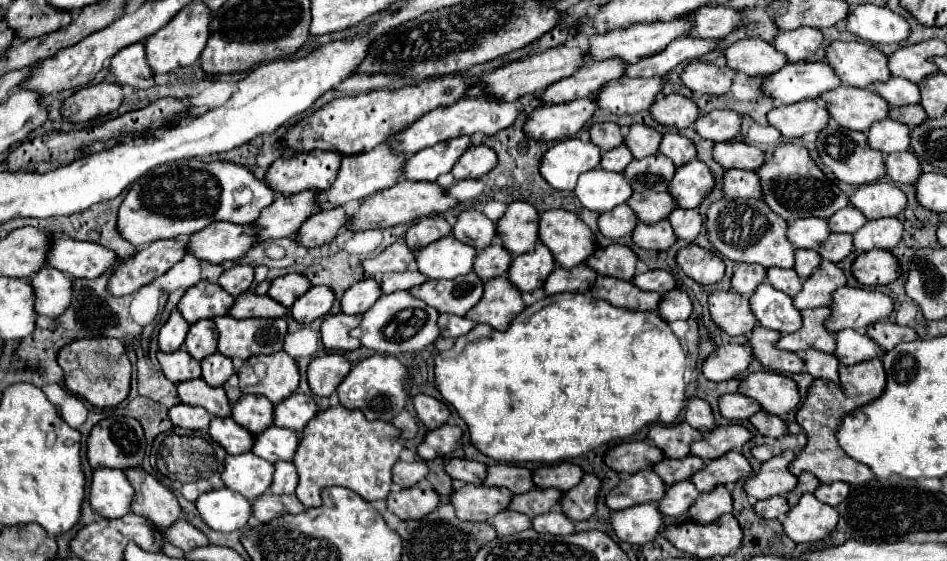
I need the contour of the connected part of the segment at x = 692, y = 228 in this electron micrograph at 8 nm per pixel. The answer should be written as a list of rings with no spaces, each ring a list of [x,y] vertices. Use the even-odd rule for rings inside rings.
[[[674,208],[668,216],[676,238],[682,238],[686,242],[692,242],[700,228],[702,228],[702,216],[698,214],[698,210],[682,210],[682,208]]]

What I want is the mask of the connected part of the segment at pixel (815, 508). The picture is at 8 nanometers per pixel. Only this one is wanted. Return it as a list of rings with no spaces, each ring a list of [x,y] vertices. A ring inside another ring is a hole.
[[[802,494],[800,502],[790,508],[782,526],[788,538],[796,544],[816,542],[828,536],[838,522],[838,510],[826,506],[814,498],[814,494]]]

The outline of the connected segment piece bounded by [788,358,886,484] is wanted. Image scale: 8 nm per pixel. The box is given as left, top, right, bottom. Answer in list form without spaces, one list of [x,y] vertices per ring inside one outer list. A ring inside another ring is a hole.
[[[878,358],[872,360],[864,360],[858,362],[854,366],[840,366],[840,382],[828,382],[828,380],[814,380],[812,386],[808,388],[806,400],[802,402],[800,410],[796,412],[796,422],[804,428],[806,432],[806,446],[804,450],[796,456],[796,460],[792,462],[792,466],[788,466],[788,470],[792,470],[794,476],[798,476],[800,472],[812,472],[820,482],[828,484],[828,482],[848,482],[848,484],[866,484],[872,480],[872,472],[870,468],[866,468],[864,464],[850,460],[846,456],[846,452],[836,444],[836,436],[834,430],[840,424],[844,414],[850,414],[852,410],[872,402],[874,398],[878,398],[884,390],[886,384],[886,374],[882,368],[882,362]]]

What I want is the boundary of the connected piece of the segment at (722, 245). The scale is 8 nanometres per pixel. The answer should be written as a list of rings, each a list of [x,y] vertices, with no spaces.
[[[724,196],[722,200],[718,202],[712,202],[708,206],[708,212],[706,212],[706,236],[712,244],[712,248],[728,258],[728,260],[734,260],[734,262],[750,262],[750,260],[762,260],[762,266],[764,268],[770,268],[770,266],[778,266],[778,268],[792,268],[794,266],[794,246],[786,240],[786,222],[776,216],[768,204],[764,204],[764,200],[756,200],[756,198],[734,198],[734,200],[728,200],[728,196]]]

